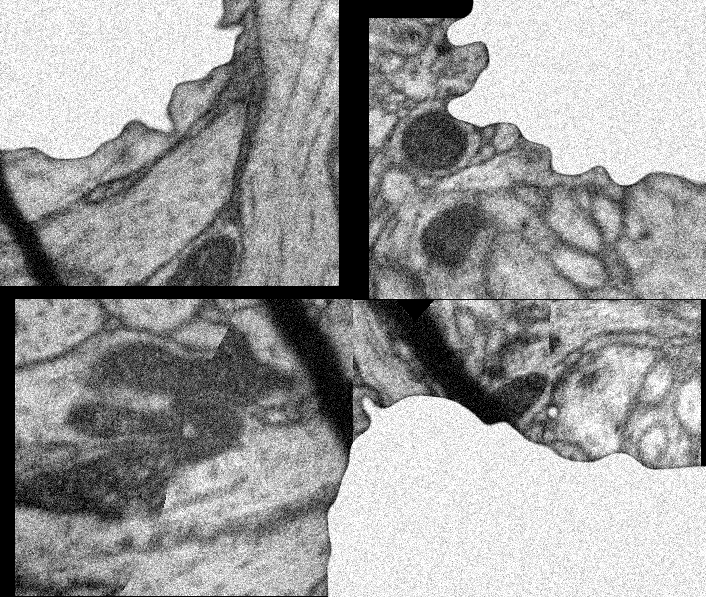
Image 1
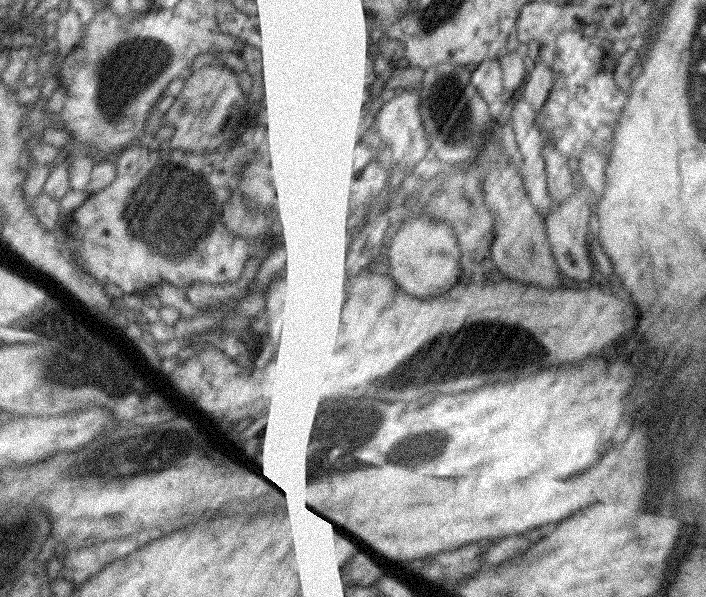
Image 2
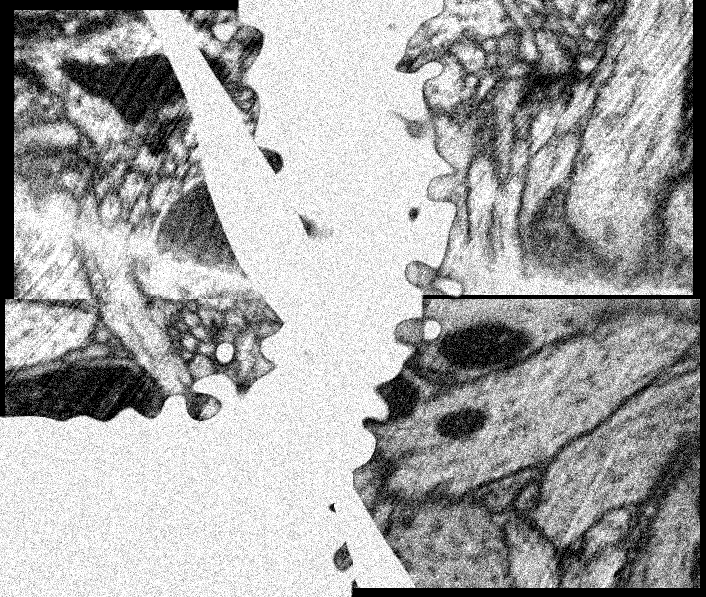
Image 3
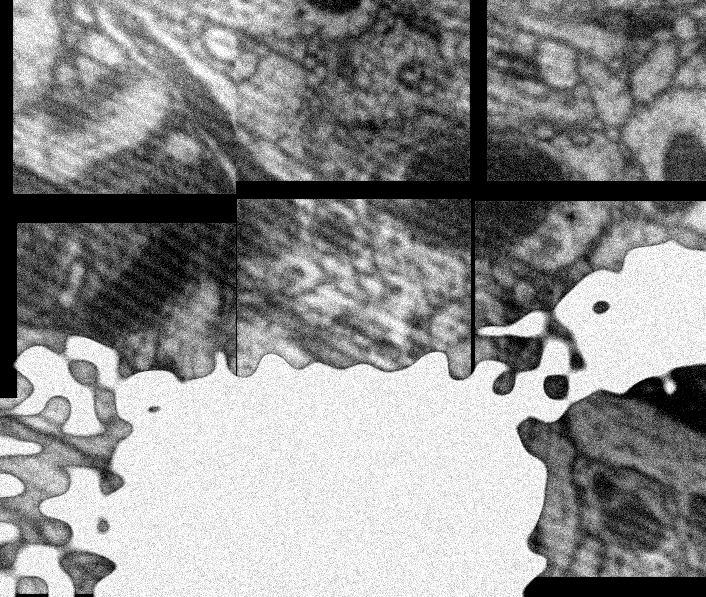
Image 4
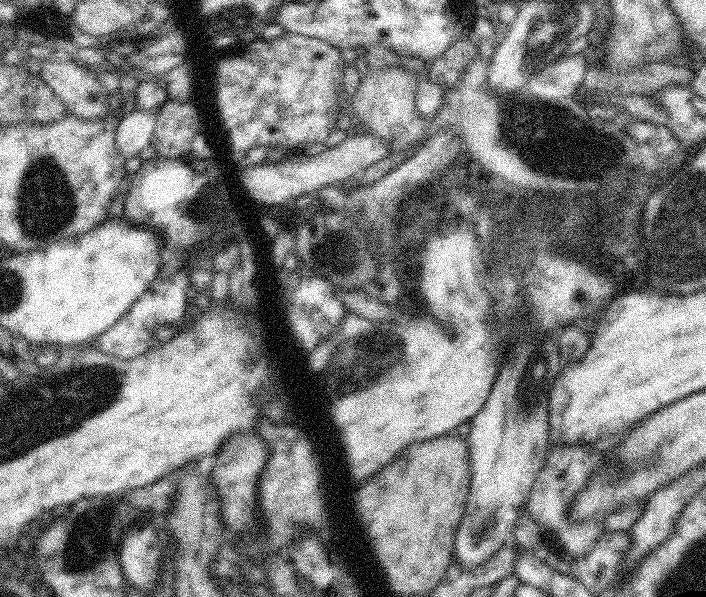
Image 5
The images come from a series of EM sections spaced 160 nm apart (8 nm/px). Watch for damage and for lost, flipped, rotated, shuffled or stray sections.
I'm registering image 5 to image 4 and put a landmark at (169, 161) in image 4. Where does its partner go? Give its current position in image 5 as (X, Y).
(487, 199)

